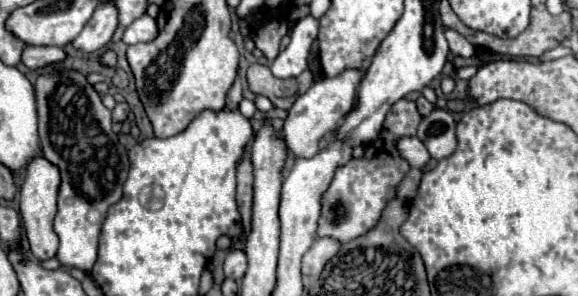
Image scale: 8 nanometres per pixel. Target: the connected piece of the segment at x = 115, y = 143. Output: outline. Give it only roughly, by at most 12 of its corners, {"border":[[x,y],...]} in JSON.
{"border":[[80,71],[36,79],[58,259],[90,271],[128,151]]}

